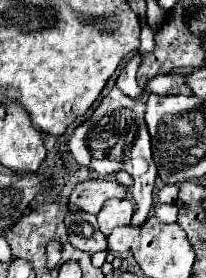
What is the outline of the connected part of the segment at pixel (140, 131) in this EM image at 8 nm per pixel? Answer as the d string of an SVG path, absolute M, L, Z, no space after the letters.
M112 87L110 93L104 97L104 101L100 101L100 105L96 107L94 115L74 131L68 143L72 157L80 165L94 169L102 177L118 171L126 171L134 177L134 181L138 183L138 193L132 193L136 201L132 225L142 225L148 219L152 209L152 189L158 175L152 159L148 127L144 123L146 99L148 99L148 91L144 91L144 95L138 101L138 99L128 99L128 95L124 95L118 87Z

